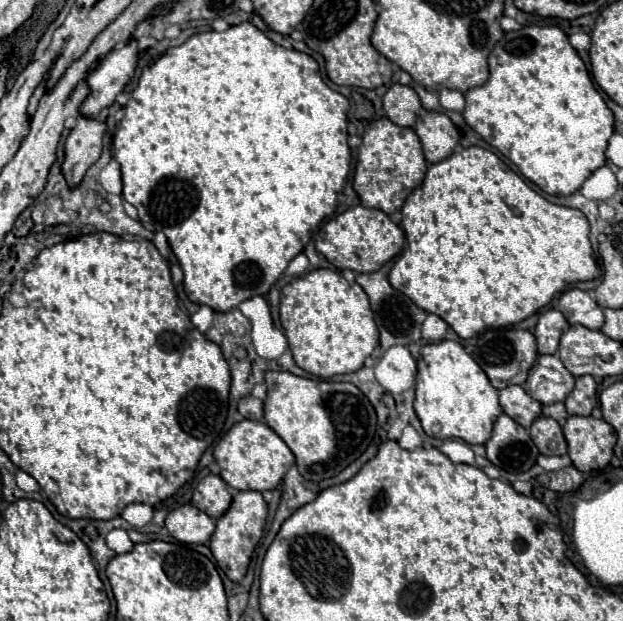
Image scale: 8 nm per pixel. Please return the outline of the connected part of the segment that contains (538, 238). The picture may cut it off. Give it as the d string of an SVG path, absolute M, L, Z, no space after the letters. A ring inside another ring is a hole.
M467 147L433 163L423 183L405 199L401 213L407 247L397 257L389 283L417 307L447 321L463 339L489 327L519 323L569 285L601 275L589 241L587 217L579 209L555 205L541 197L503 159L483 147Z

